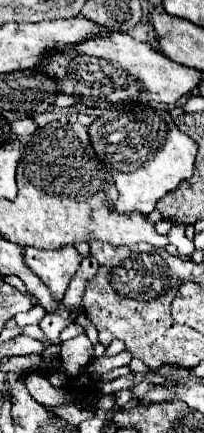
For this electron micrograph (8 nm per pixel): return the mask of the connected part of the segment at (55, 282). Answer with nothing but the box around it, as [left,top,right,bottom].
[25,245,81,299]

